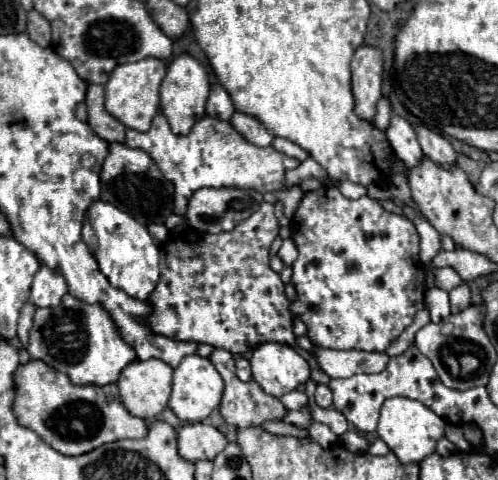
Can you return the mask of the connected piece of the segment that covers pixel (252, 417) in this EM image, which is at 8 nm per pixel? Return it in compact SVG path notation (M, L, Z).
M215 348L209 356L211 364L215 366L215 370L223 376L223 382L225 382L225 392L223 392L223 398L221 398L221 416L225 418L225 422L233 428L233 430L241 430L241 428L249 428L249 426L261 426L263 422L269 422L269 420L275 420L275 422L281 422L287 414L287 408L283 406L283 402L275 396L267 396L259 384L255 384L253 380L249 382L241 382L237 376L235 376L235 362L233 362L233 356L231 352L223 350L223 348Z

